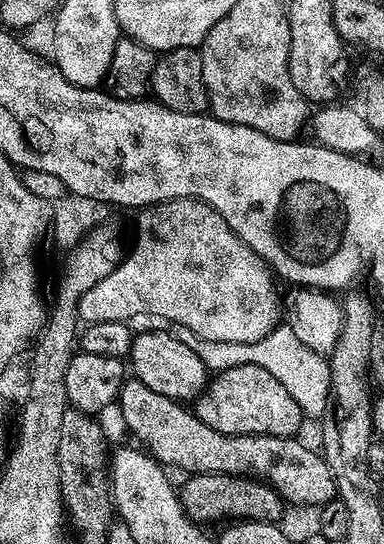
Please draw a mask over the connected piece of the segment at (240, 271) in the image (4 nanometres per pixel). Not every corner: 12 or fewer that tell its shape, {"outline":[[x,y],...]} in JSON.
{"outline":[[199,199],[140,210],[91,324],[249,344],[270,267]]}

